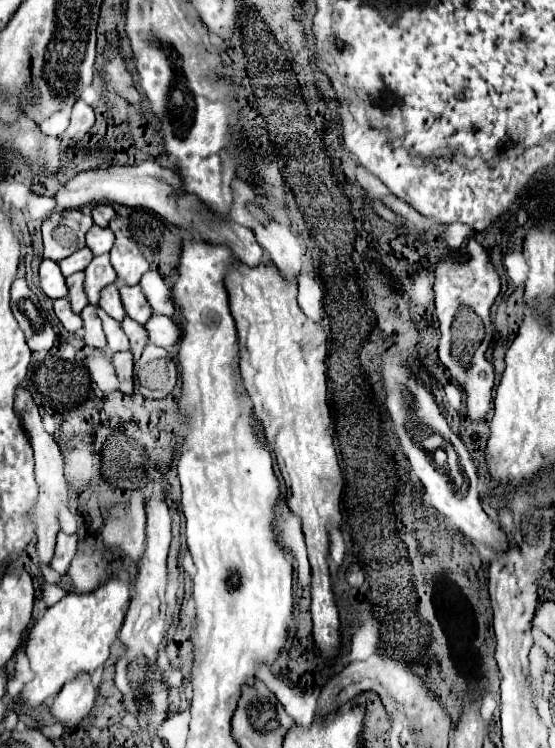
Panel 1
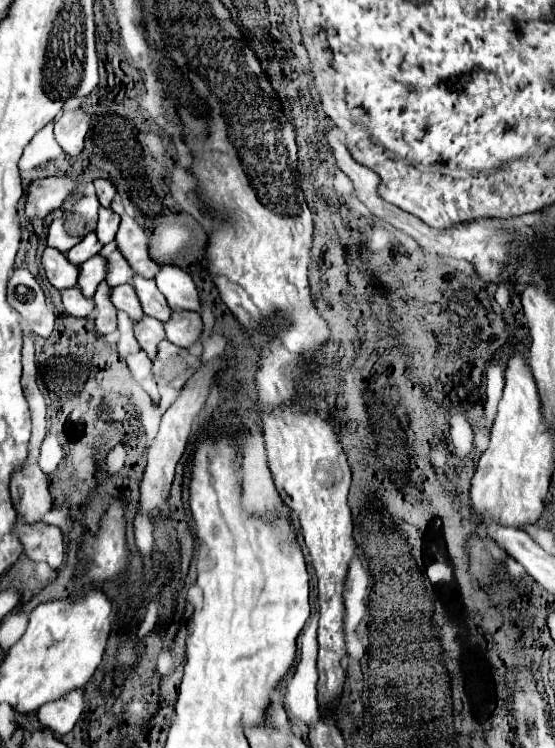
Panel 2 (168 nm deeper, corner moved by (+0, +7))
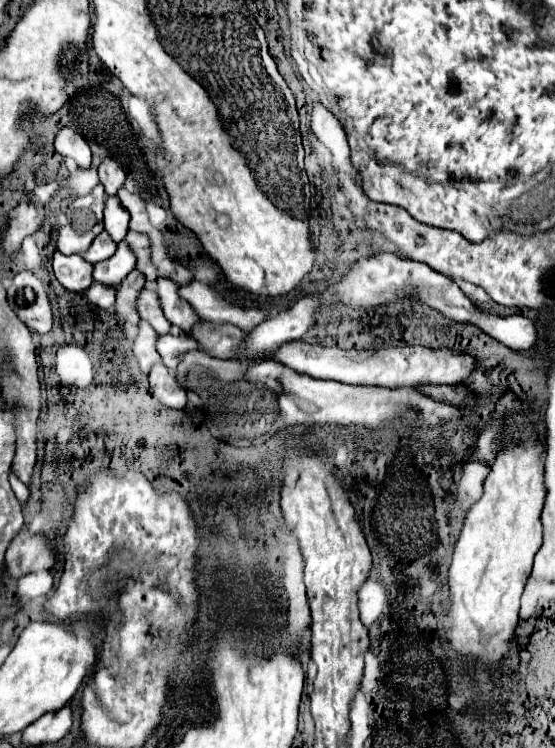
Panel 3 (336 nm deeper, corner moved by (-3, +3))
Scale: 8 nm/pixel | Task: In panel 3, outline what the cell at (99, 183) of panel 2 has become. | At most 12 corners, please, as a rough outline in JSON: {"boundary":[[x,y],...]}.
{"boundary":[[112,157],[100,163],[100,183],[108,195],[124,185],[124,169]]}

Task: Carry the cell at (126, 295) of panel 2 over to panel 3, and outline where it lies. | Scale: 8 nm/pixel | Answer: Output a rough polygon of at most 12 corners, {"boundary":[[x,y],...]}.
{"boundary":[[142,291],[138,313],[166,335],[172,327],[162,313],[156,291]]}

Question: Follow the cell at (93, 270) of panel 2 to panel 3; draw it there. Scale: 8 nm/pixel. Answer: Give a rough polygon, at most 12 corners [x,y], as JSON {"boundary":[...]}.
{"boundary":[[126,241],[110,259],[94,265],[94,279],[120,285],[136,255]]}

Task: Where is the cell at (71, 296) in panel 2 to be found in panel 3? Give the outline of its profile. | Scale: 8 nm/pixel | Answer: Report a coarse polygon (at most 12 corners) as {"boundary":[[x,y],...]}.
{"boundary":[[92,283],[84,293],[100,309],[110,309],[116,285]]}

